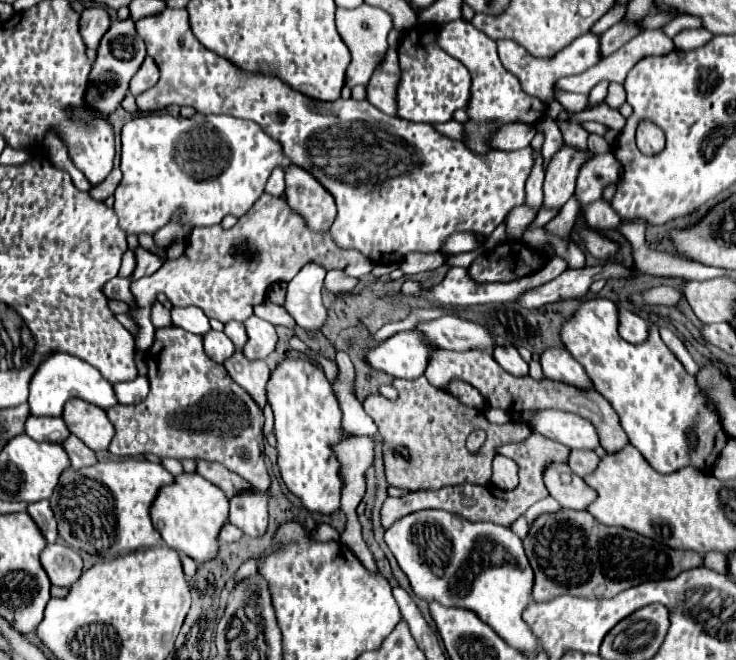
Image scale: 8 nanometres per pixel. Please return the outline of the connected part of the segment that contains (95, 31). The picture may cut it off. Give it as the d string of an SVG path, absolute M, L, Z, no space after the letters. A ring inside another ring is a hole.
M87 7L81 13L79 29L85 45L89 49L97 49L101 37L105 35L105 29L109 29L109 13L103 7Z

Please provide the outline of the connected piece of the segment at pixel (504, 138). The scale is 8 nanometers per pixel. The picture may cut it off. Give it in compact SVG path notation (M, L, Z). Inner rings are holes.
M509 123L509 125L501 125L495 131L495 135L489 137L487 143L499 151L515 151L521 147L529 147L533 135L535 135L535 127L523 123Z

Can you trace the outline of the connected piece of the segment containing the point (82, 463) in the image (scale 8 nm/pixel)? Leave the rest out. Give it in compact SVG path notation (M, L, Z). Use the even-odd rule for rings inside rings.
M69 435L69 437L61 443L61 447L67 451L73 469L81 469L81 467L87 467L87 465L95 465L95 463L97 463L95 451L91 451L91 449L89 449L81 439L77 439L75 435Z

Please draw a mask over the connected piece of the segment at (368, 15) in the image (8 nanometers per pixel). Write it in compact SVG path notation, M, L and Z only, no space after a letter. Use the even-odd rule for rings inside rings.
M363 3L357 9L353 11L347 11L347 9L339 9L337 7L337 13L335 13L335 25L337 25L337 31L343 39L343 43L347 45L349 53L351 53L351 63L347 67L347 73L345 73L345 81L349 87L355 87L355 85L367 85L367 79L369 75L373 73L373 67L378 65L383 59L385 51L388 49L387 36L393 29L392 18L387 11L383 11L378 7L373 7Z

